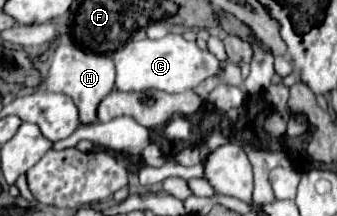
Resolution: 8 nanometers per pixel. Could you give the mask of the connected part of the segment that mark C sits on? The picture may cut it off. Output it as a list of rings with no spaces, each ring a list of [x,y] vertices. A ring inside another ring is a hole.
[[[168,33],[162,39],[142,39],[128,41],[124,49],[114,53],[116,65],[116,89],[118,91],[148,91],[160,89],[166,93],[182,93],[186,89],[194,89],[200,81],[220,71],[220,61],[210,53],[198,49],[196,43],[186,41],[178,33]]]

